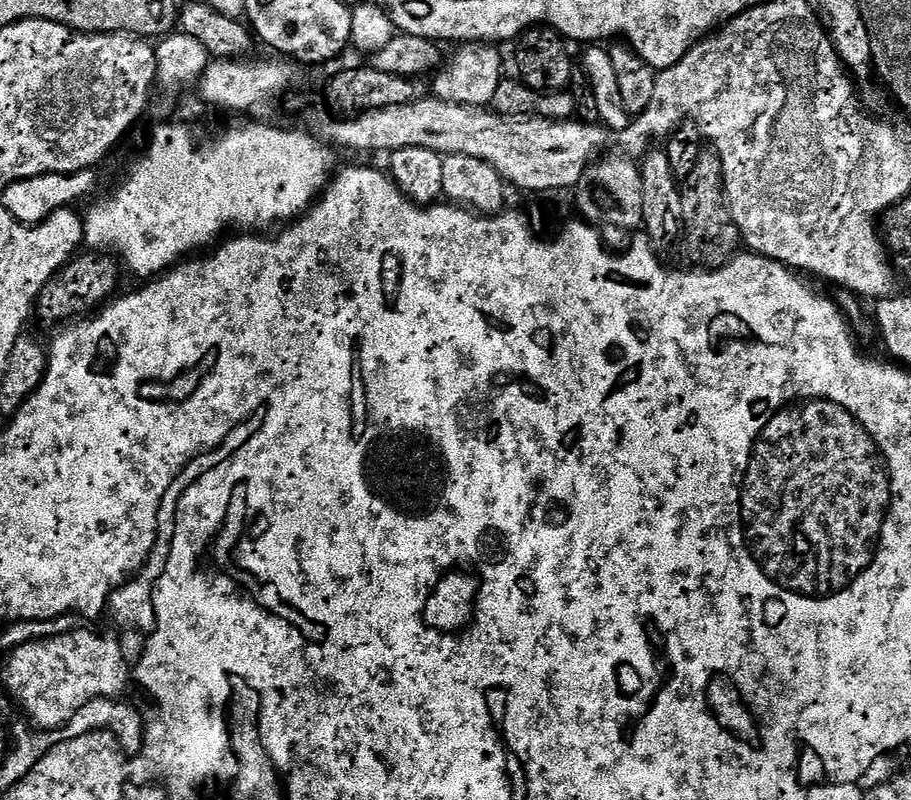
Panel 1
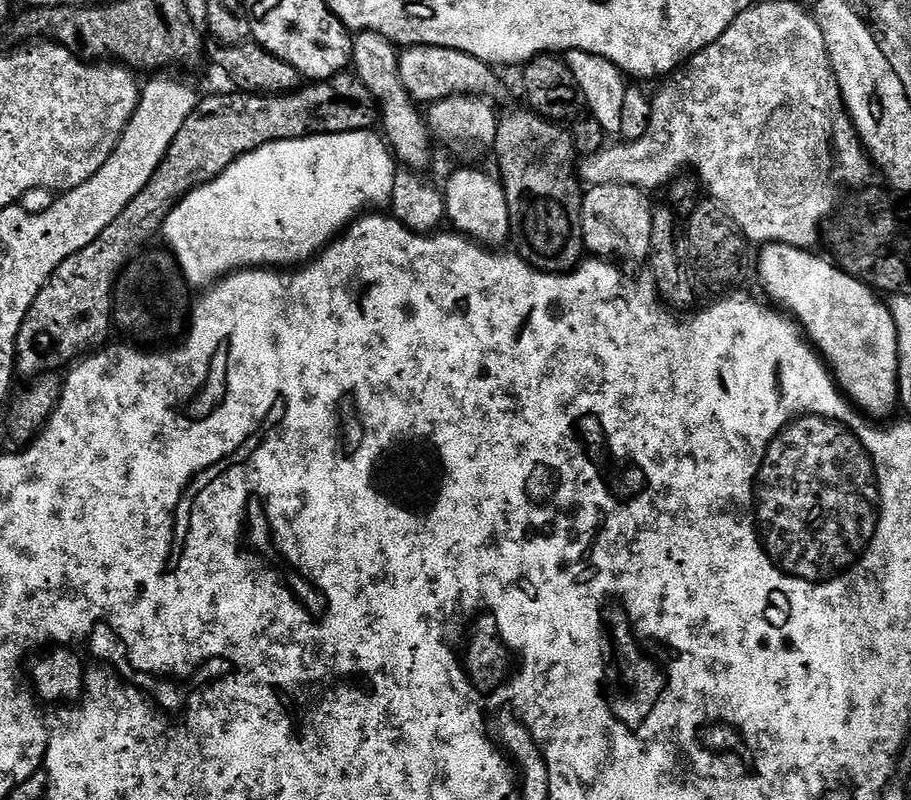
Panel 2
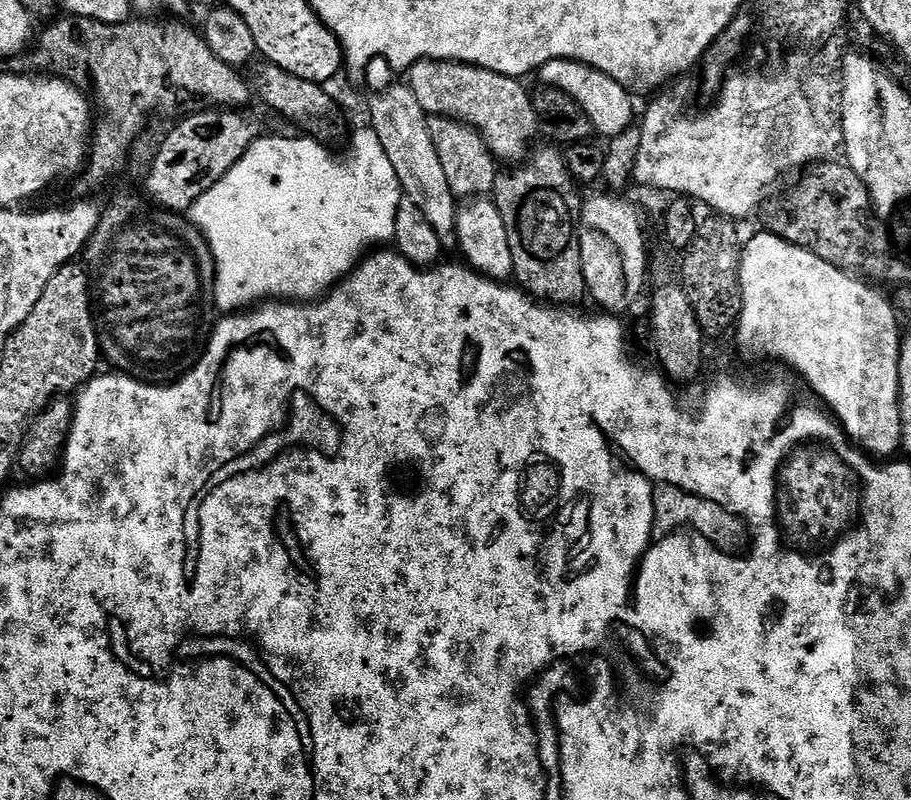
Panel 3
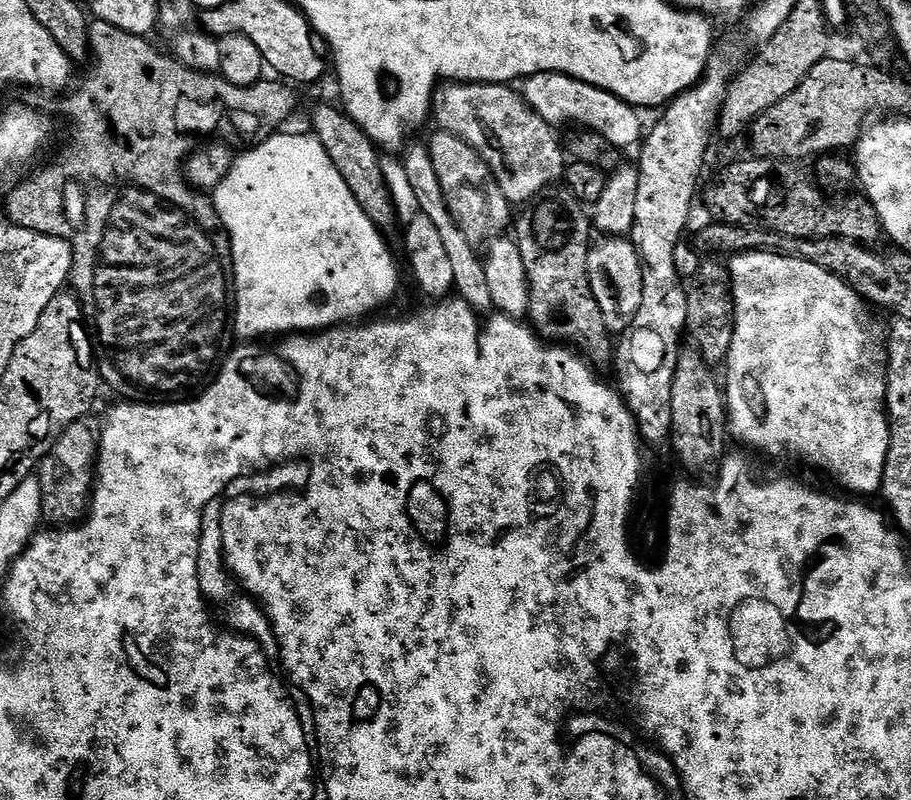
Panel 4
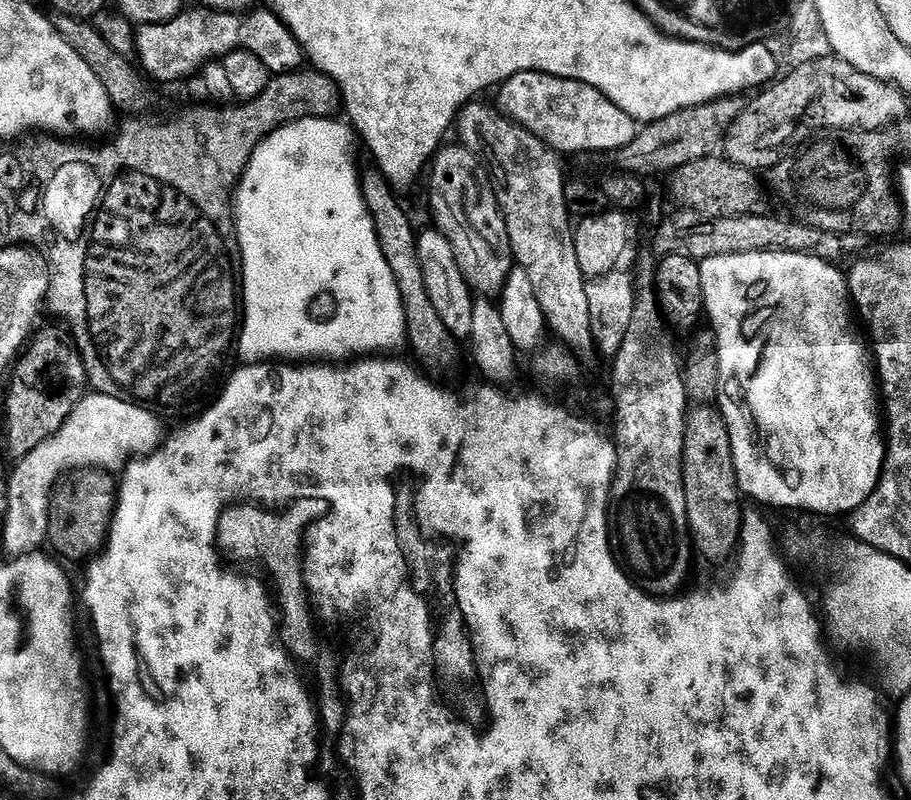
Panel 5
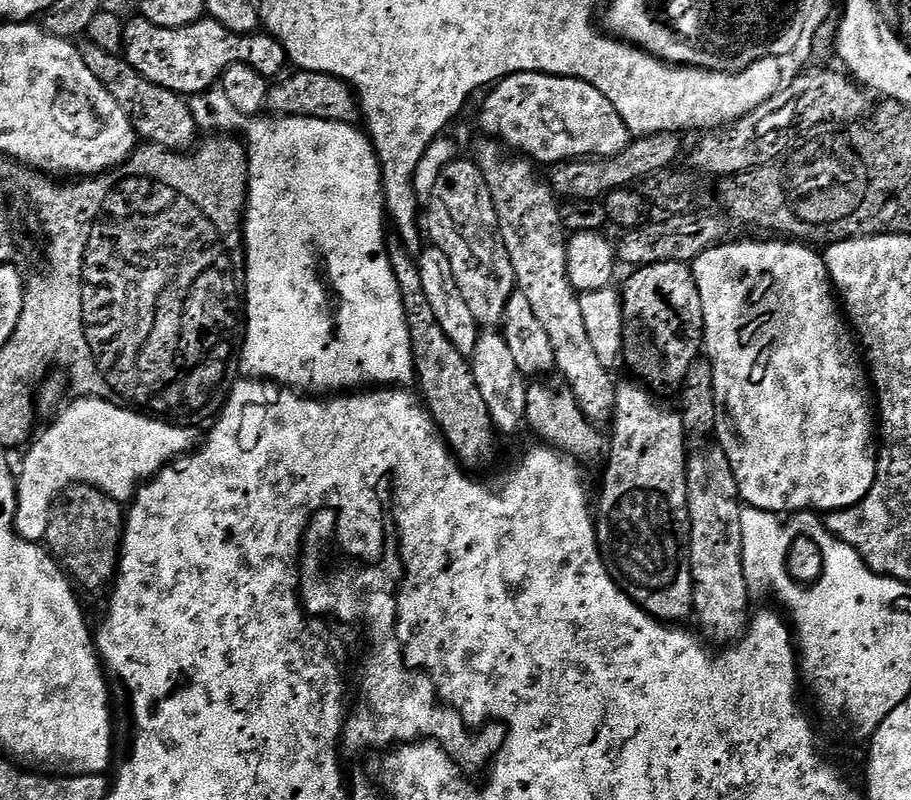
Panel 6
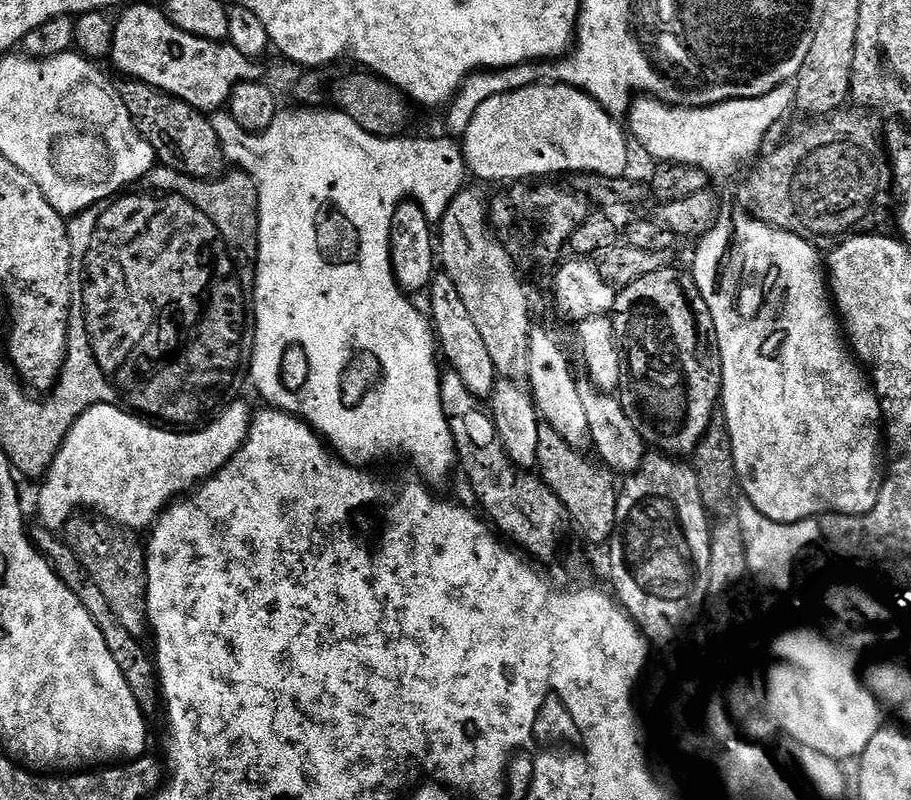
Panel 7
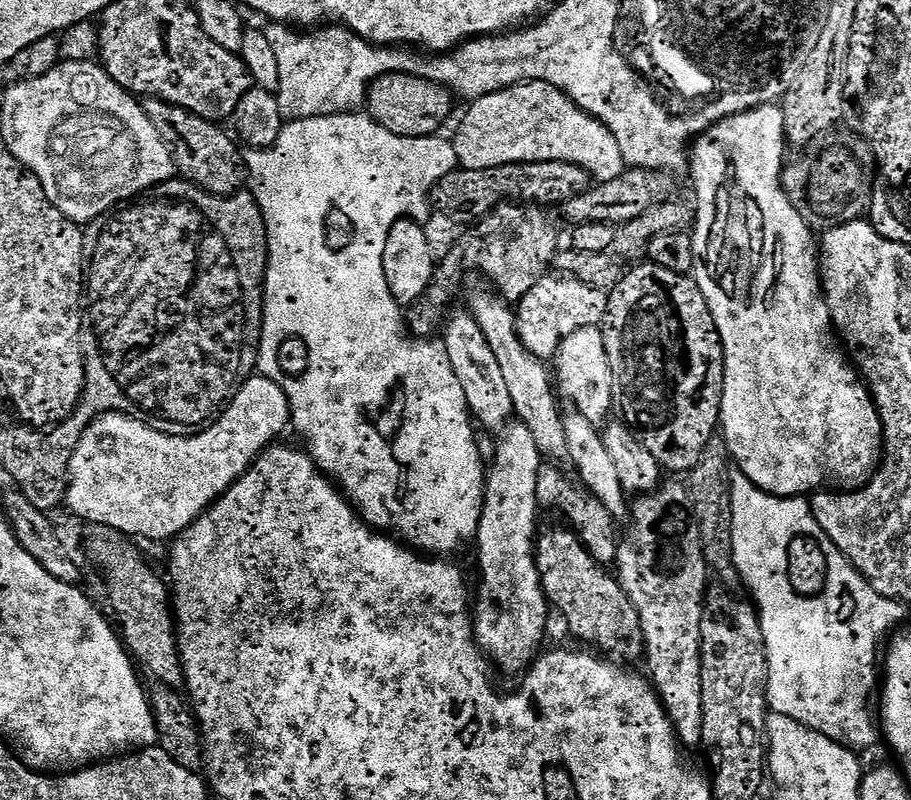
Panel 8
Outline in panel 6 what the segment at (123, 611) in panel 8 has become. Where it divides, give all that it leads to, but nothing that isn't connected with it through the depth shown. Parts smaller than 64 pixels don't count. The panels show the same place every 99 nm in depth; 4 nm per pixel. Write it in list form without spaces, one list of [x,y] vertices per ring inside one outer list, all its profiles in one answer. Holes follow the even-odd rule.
[[[89,484],[69,485],[53,507],[45,541],[53,557],[74,580],[86,576],[87,584],[94,588],[111,583],[117,573],[125,523],[126,516],[119,501]]]

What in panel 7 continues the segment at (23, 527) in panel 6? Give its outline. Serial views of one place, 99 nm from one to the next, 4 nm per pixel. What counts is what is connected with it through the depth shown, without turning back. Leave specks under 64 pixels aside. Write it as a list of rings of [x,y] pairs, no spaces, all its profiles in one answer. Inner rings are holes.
[[[240,400],[230,404],[221,407],[199,430],[192,431],[157,426],[106,402],[86,409],[73,422],[43,477],[41,518],[52,527],[50,529],[63,529],[70,510],[79,509],[76,507],[81,504],[84,507],[81,509],[95,510],[101,517],[124,528],[147,529],[173,497],[223,468],[244,443],[250,411]]]

